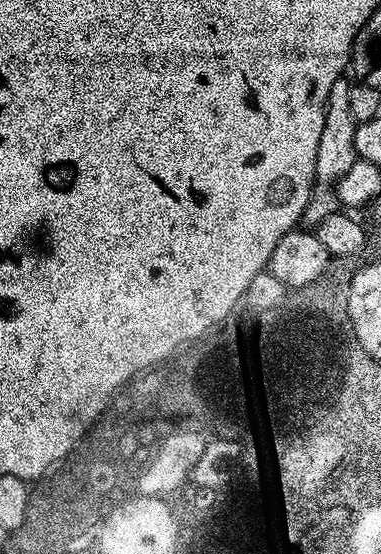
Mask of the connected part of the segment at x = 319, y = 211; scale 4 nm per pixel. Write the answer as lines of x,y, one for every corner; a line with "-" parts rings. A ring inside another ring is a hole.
340,78
337,82
333,82
333,90
329,90
327,109
325,110
325,126
321,126
321,142
317,145
316,185
312,191
311,200
303,211
302,223
307,226
318,226
326,216
336,211
336,189
332,185
346,174
357,158
354,148
354,132
357,121
353,118
353,110
349,110
351,85
350,79

